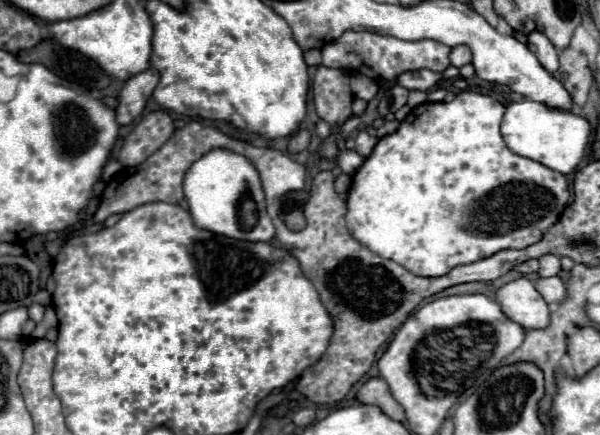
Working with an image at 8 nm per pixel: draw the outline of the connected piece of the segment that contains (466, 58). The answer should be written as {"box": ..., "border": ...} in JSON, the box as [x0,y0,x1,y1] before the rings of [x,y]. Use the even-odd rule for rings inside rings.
{"box":[450,45,472,67],"border":[[[458,45],[458,47],[454,47],[454,49],[450,51],[450,63],[452,63],[454,67],[466,65],[466,63],[470,63],[470,59],[472,59],[472,55],[470,55],[470,49],[468,49],[466,45]]]}

